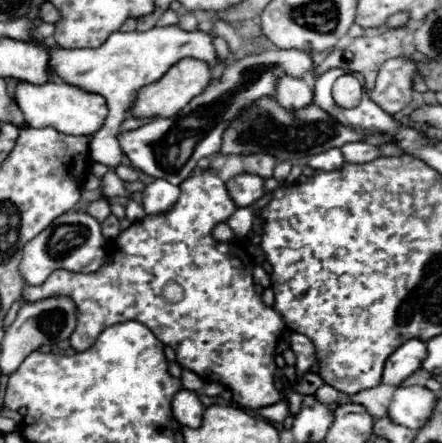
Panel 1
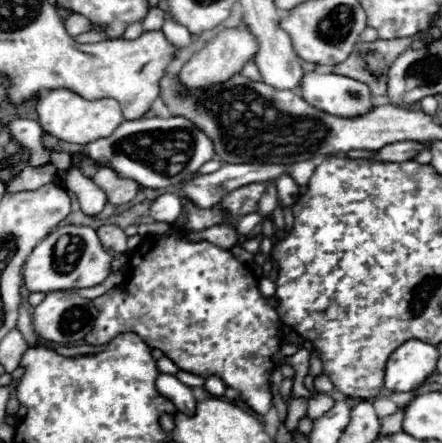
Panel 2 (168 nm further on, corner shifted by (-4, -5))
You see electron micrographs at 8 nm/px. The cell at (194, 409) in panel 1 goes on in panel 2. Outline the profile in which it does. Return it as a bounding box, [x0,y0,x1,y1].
[156,374,196,416]

